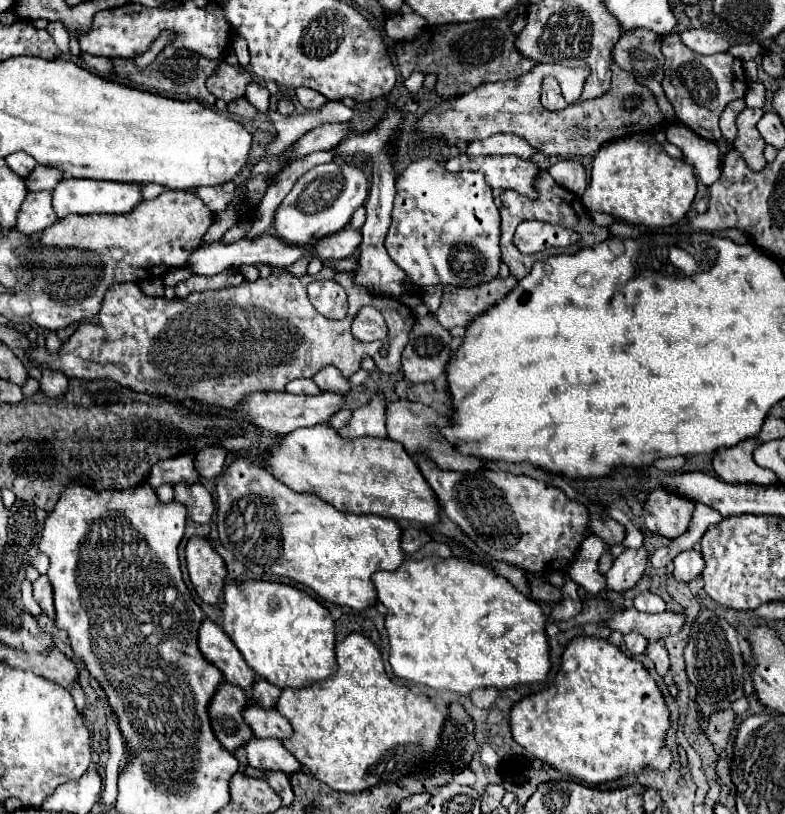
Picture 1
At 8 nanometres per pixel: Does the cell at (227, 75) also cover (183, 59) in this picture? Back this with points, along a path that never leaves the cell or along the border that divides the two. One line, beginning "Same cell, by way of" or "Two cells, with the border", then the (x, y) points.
Two cells, with the border (217, 99), (208, 90), (206, 82), (208, 81), (208, 78), (211, 78), (219, 70), (219, 67), (225, 61)

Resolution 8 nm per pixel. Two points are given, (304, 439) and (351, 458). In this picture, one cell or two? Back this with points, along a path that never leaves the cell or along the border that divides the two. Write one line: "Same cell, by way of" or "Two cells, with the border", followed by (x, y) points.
Same cell, by way of (324, 457)

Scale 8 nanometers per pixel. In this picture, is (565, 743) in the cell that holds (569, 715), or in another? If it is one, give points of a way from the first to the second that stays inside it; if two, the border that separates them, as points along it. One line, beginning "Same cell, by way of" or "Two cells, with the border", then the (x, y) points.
Same cell, by way of (569, 729)

